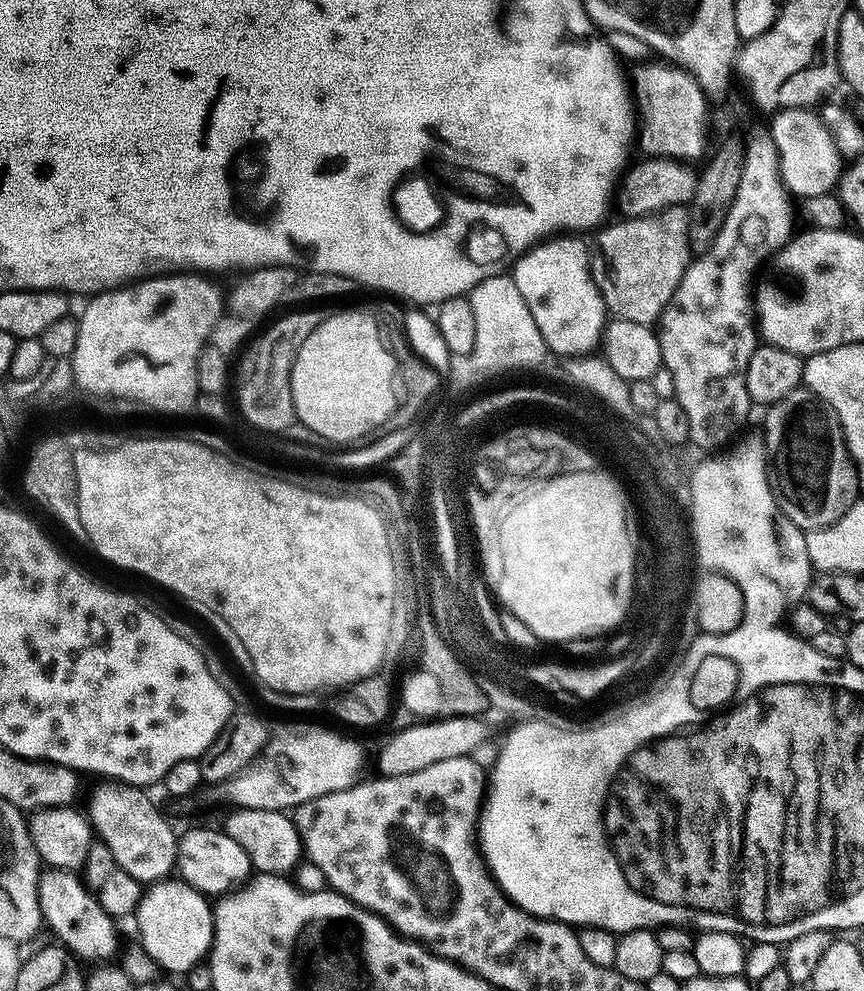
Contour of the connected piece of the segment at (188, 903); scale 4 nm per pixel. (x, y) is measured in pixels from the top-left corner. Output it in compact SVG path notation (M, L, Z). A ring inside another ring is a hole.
M169 878L151 885L143 893L134 913L145 954L168 972L187 973L212 951L213 911L209 897L180 878Z

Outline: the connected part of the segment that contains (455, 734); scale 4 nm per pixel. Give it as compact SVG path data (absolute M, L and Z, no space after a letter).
M454 715L447 718L436 718L431 722L417 722L413 728L404 728L396 732L380 748L380 776L401 776L426 770L434 762L446 758L458 758L474 752L480 744L482 721L473 715Z

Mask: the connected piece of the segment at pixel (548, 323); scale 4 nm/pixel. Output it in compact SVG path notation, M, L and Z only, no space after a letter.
M552 234L547 238L535 243L523 256L517 256L510 268L510 275L534 322L541 330L542 338L547 347L557 352L561 358L569 358L574 355L588 354L592 348L601 343L602 333L606 327L606 309L604 299L598 290L598 286L592 280L592 266L590 263L589 245L584 245L576 234Z

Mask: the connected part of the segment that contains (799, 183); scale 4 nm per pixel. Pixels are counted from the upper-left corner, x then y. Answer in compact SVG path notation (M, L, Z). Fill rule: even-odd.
M782 108L773 116L776 117L772 120L770 135L780 155L780 179L783 180L785 188L793 197L798 196L798 198L831 193L837 187L840 179L842 155L835 148L835 140L830 136L830 130L823 125L819 115L808 108Z

